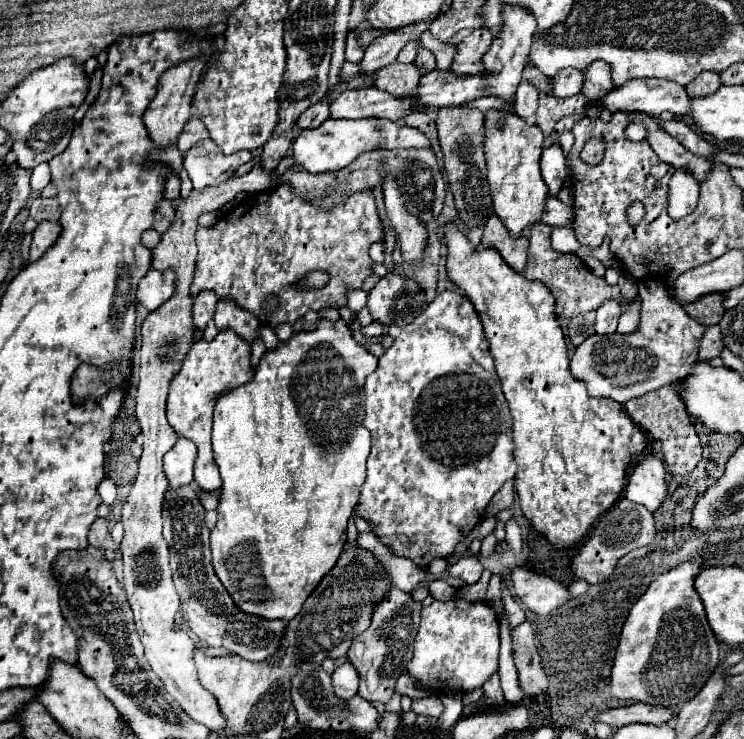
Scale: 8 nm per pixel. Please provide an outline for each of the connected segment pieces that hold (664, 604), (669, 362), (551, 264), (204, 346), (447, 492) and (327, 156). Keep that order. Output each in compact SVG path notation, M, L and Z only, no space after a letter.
M702 559L684 561L662 573L630 609L618 639L608 683L614 697L646 705L680 707L714 673L720 661L720 647L708 625L704 605L694 591L694 575L702 569Z
M650 279L650 285L640 285L640 289L644 287L652 289L652 303L648 305L650 293L646 293L636 331L628 335L620 335L618 331L610 335L594 333L588 335L574 351L570 371L576 379L586 383L592 397L608 397L618 403L626 403L682 379L688 373L688 367L698 359L698 339L702 337L704 327L690 319L670 297L662 279Z
M542 221L534 223L530 227L530 245L528 245L528 261L526 261L526 269L524 269L524 277L528 279L536 279L542 281L550 293L556 297L556 315L558 317L576 317L588 311L596 311L606 299L618 299L622 305L622 313L626 311L630 300L620 297L620 289L618 287L610 287L602 277L596 277L582 259L570 253L558 253L552 249L550 245L550 227Z
M224 329L212 341L206 341L206 339L192 341L190 351L186 353L182 361L182 369L170 381L166 417L178 435L190 439L198 447L198 457L194 463L194 481L204 491L218 491L218 487L222 485L218 465L212 457L214 451L210 443L214 401L222 391L250 381L252 367L248 363L248 357L250 357L248 343L244 343L234 331Z
M446 291L434 297L434 301L410 323L402 329L400 337L394 339L392 347L378 359L376 371L366 377L364 385L364 419L362 425L372 435L372 451L368 455L366 465L366 481L360 493L360 515L376 525L376 535L384 545L390 545L392 551L400 557L412 559L416 565L426 567L434 557L448 557L454 551L454 545L460 543L482 519L484 507L490 503L494 493L514 477L516 461L514 461L514 443L512 443L512 417L508 411L508 403L500 389L500 379L494 369L492 355L488 351L488 341L482 331L480 317L476 315L474 307L466 299L466 295L456 291Z
M368 117L368 119L326 119L318 129L302 131L294 141L294 163L310 173L334 171L350 165L362 151L372 149L430 149L430 141L424 133L414 127L398 125L388 119Z

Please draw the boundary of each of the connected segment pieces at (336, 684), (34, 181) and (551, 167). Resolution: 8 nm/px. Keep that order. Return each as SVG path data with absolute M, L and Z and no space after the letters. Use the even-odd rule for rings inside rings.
M348 661L340 663L332 673L332 687L340 699L350 699L358 693L358 673L354 673L354 667Z
M42 163L42 165L34 167L34 169L32 169L32 177L30 177L32 195L36 197L48 183L50 183L50 169L48 169L48 163Z
M550 145L548 149L542 151L542 177L548 185L548 195L558 197L564 177L566 177L566 155L560 149L560 145Z

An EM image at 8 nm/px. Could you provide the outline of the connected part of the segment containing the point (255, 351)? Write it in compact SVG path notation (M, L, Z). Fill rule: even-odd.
M259 339L253 341L250 343L251 346L251 357L250 357L250 363L253 367L258 365L260 359L262 358L262 355L267 351L266 346L262 341Z

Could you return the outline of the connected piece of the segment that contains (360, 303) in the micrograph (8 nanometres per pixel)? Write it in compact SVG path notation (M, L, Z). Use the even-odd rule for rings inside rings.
M350 289L350 293L346 297L348 297L348 309L350 311L358 313L366 305L366 291L362 291L362 289Z

